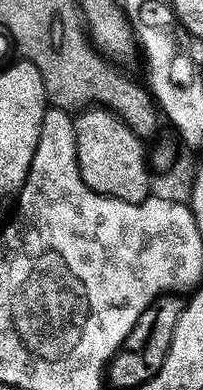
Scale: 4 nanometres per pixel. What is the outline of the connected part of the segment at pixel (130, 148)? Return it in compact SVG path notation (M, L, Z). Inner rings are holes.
M84 108L74 116L76 158L80 178L94 192L111 196L120 202L137 204L151 195L148 152L142 149L144 140L138 137L124 121L109 108Z

